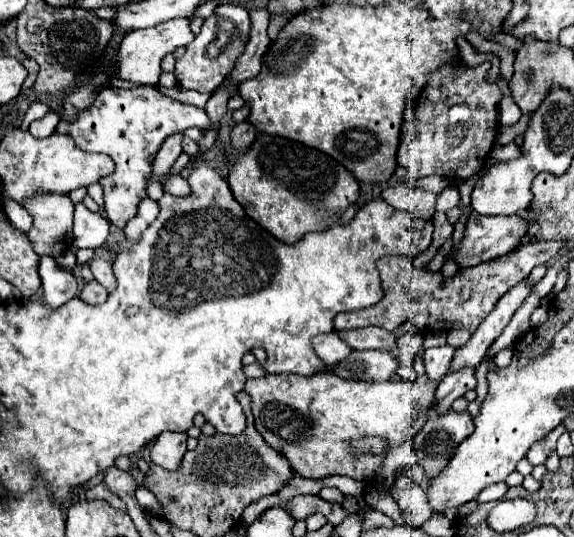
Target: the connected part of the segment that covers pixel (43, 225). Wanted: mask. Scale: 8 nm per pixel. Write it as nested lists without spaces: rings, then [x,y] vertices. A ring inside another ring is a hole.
[[[35,194],[25,208],[33,216],[33,226],[27,236],[39,256],[59,256],[71,250],[74,205],[68,194]]]

